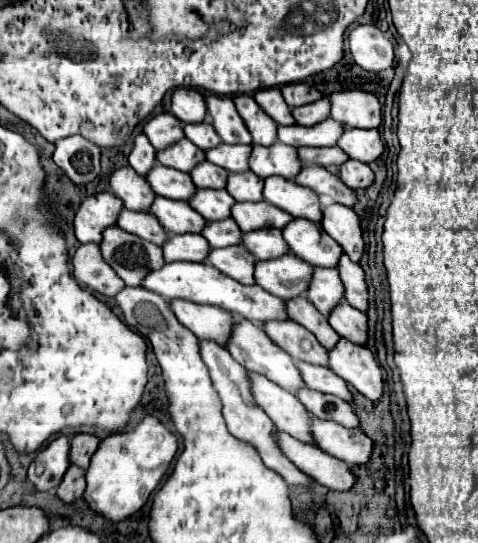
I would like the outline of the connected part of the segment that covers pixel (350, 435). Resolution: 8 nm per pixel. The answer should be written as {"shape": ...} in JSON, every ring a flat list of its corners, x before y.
{"shape":[[314,418,312,434,324,452,350,466,364,466,370,462,374,442,360,428,344,428,336,422]]}

